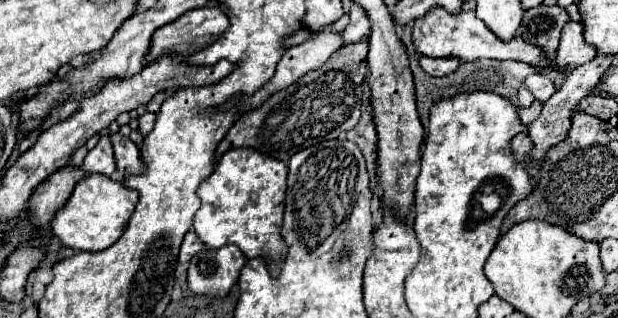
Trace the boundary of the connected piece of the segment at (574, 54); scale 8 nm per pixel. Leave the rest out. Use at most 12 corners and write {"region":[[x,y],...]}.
{"region":[[575,21],[563,27],[557,65],[579,67],[597,55],[585,41],[585,27]]}

